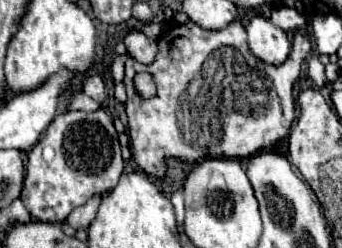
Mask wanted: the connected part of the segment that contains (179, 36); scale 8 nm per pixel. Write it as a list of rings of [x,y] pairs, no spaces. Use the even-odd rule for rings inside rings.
[[[190,20],[186,24],[176,24],[166,28],[158,38],[158,54],[152,64],[140,64],[134,58],[126,60],[126,76],[124,76],[124,86],[128,92],[126,116],[130,124],[130,150],[138,172],[162,180],[166,176],[168,158],[178,158],[188,164],[196,164],[212,156],[248,160],[256,152],[274,148],[290,132],[294,120],[292,86],[300,74],[300,66],[306,60],[308,52],[310,52],[310,40],[298,32],[294,36],[292,54],[288,56],[288,60],[282,66],[268,66],[248,50],[246,30],[240,20],[234,20],[230,26],[216,32],[204,30]],[[136,72],[150,72],[156,78],[158,92],[154,98],[144,100],[138,96],[132,82]]]

